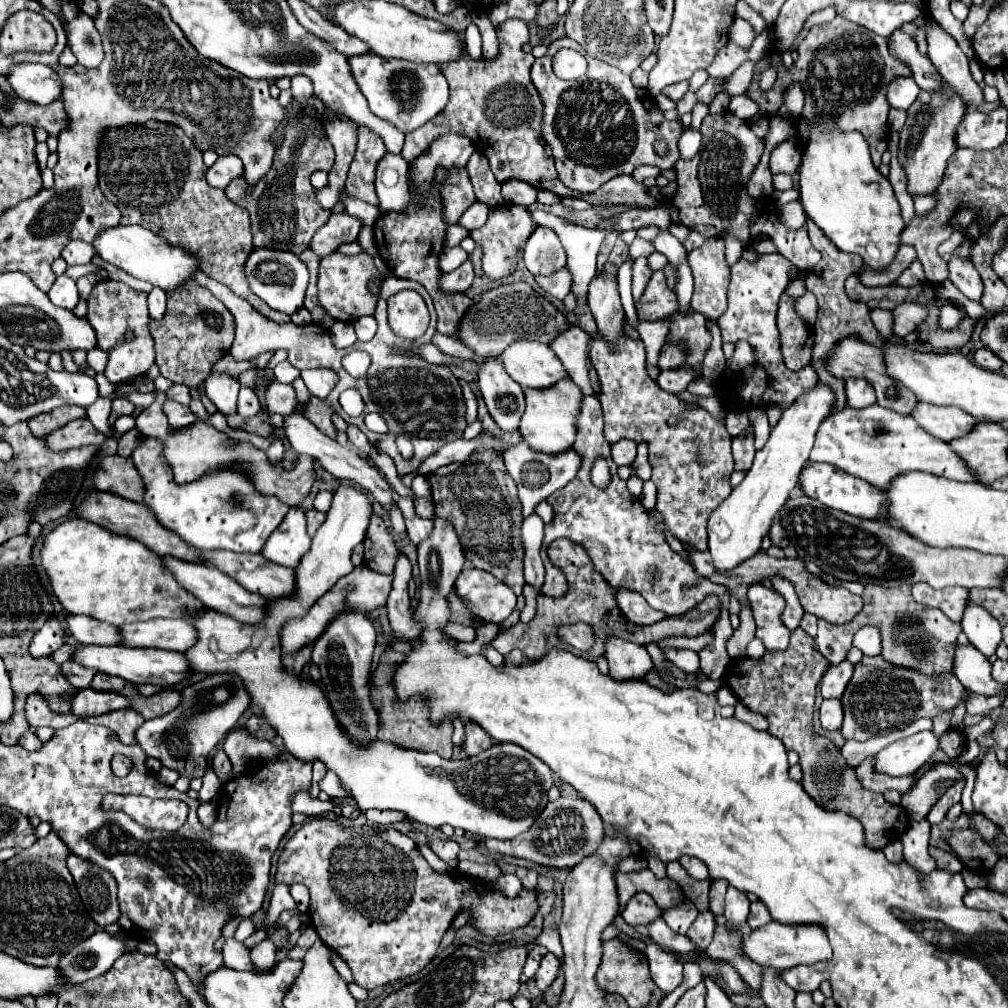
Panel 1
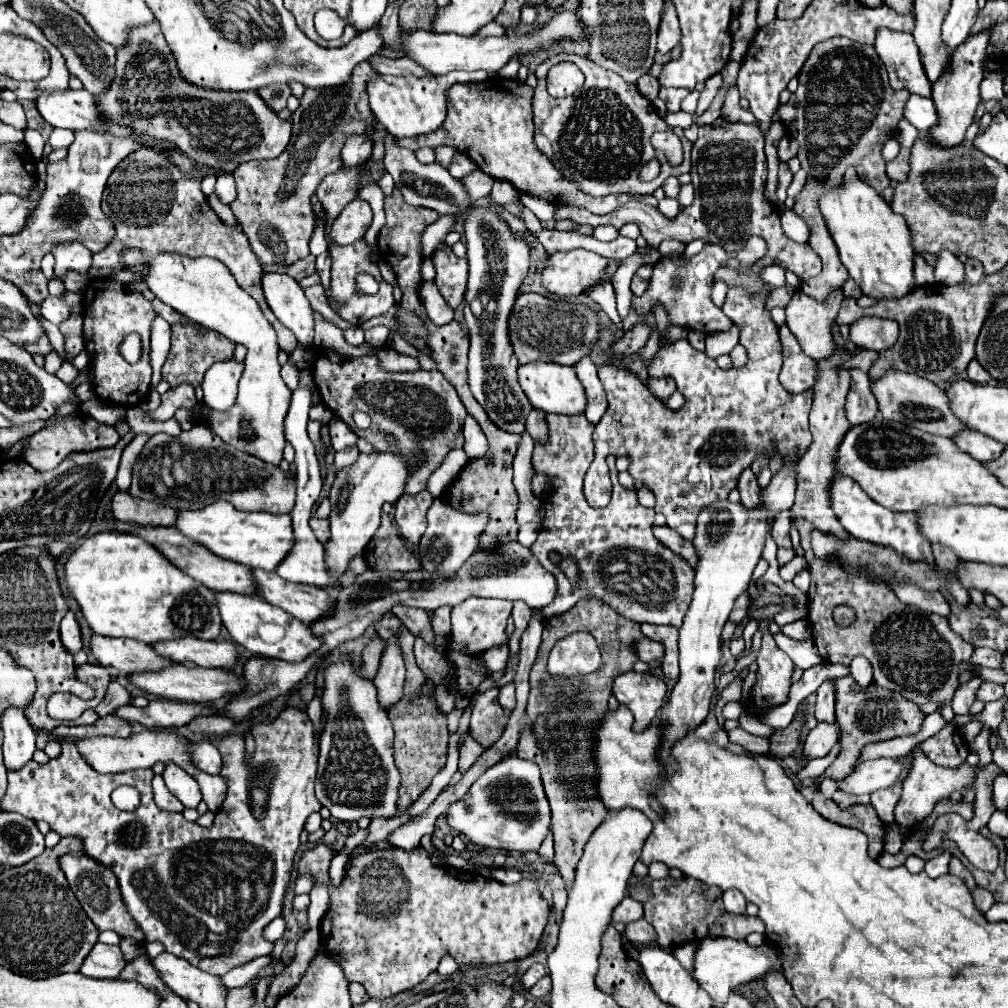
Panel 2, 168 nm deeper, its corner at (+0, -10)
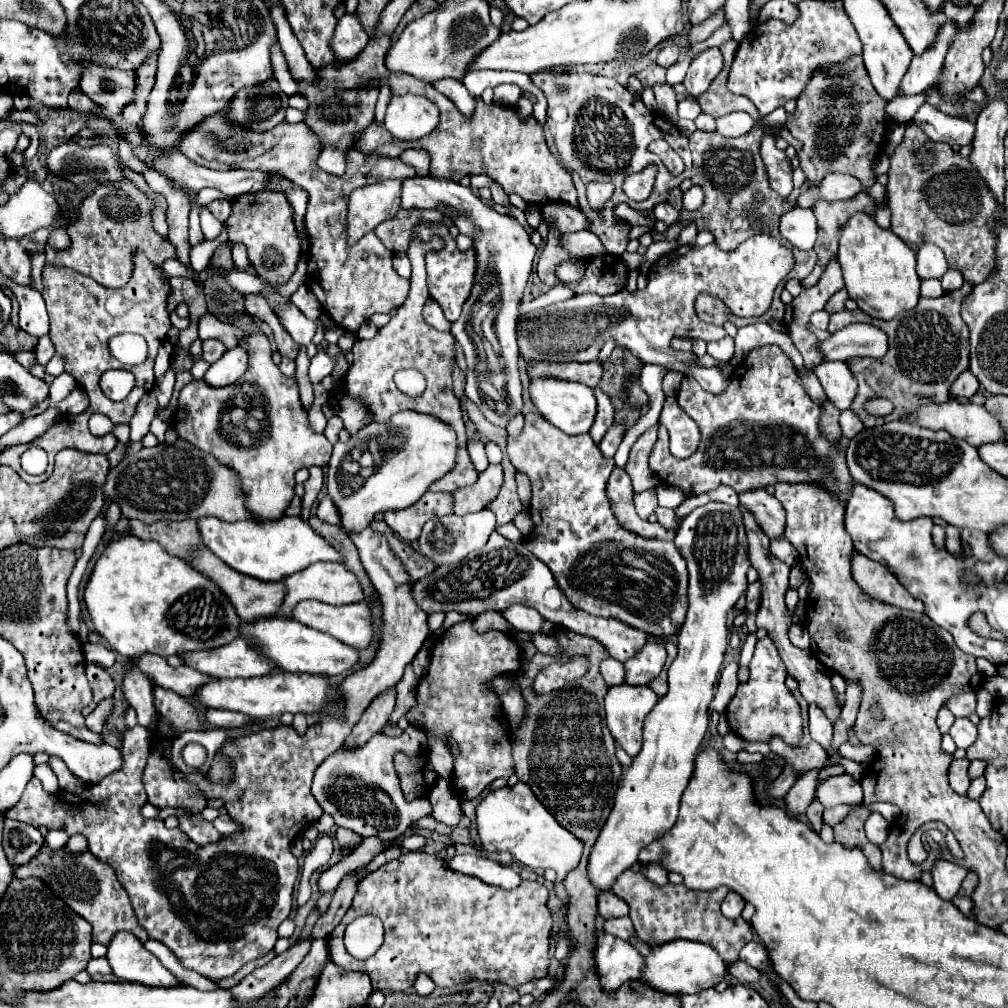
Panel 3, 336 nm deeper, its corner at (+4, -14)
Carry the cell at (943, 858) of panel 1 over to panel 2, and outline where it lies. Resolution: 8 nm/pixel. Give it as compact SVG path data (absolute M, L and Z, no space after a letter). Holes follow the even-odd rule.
M952 858L952 862L950 862L950 874L954 874L954 876L962 878L962 880L964 880L964 884L968 886L968 890L974 890L974 888L976 888L976 882L974 882L972 874L968 872L968 868L966 868L958 858Z

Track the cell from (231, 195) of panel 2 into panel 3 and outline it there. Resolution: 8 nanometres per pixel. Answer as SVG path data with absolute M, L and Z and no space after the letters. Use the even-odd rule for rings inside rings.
M214 200L214 202L210 202L208 204L208 210L220 220L220 222L224 222L228 216L230 216L230 200Z

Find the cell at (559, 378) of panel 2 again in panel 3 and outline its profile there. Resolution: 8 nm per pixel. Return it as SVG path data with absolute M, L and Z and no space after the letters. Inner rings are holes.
M532 378L530 380L530 400L548 422L552 422L556 428L568 434L588 432L596 416L594 392L592 388L580 382L570 382L570 380L560 380L560 378Z

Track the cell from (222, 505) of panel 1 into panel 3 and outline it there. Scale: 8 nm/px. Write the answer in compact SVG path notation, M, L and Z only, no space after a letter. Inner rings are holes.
M204 516L196 520L198 534L202 542L230 568L242 572L246 576L278 582L284 576L300 572L314 562L342 562L340 554L324 544L320 538L300 516L282 516L278 520L242 520L242 522L224 522L216 516Z

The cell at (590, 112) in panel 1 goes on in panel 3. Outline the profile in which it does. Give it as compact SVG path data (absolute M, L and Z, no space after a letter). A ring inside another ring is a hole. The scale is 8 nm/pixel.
M552 70L536 72L530 78L544 92L548 100L548 114L544 122L544 132L550 136L546 138L548 148L558 158L560 166L566 168L568 174L572 176L574 186L578 190L580 208L588 216L588 220L592 220L590 230L598 234L608 254L624 254L630 228L620 228L616 224L612 206L626 202L638 210L650 210L654 204L664 202L666 192L670 188L680 186L684 178L690 178L692 156L688 150L688 138L684 138L670 120L664 120L658 112L650 112L640 100L640 96L630 94L630 90L618 84L614 78L606 78L602 74L592 74L592 72L552 72ZM560 88L568 88L566 94L560 94ZM656 138L664 138L682 156L686 164L686 170L682 174L678 176L670 174L668 168L662 164L662 160L648 150L648 144ZM648 164L658 166L654 192L644 202L632 202L624 194L622 182L626 176L640 172ZM594 180L614 184L612 198L600 210L590 208L586 200L586 186Z

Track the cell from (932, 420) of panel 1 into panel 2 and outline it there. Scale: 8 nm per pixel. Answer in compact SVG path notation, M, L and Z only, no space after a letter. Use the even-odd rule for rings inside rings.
M964 430L960 434L954 436L958 448L964 448L964 452L968 452L972 458L980 460L980 462L990 462L996 460L1002 452L1004 452L1004 444L982 436L982 432L972 432L972 430Z

